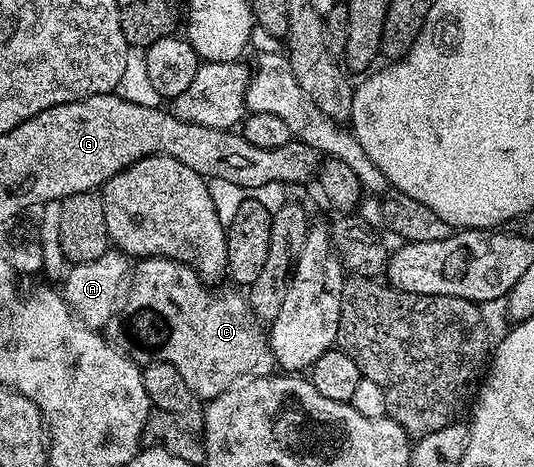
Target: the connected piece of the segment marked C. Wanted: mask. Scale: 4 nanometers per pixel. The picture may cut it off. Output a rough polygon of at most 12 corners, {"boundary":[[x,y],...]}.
{"boundary":[[141,259],[128,289],[176,318],[168,364],[209,400],[276,363],[241,289]]}

